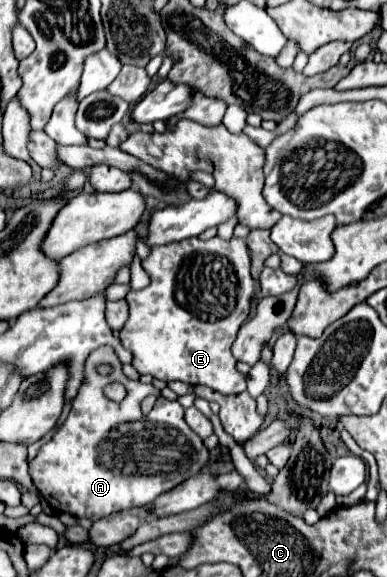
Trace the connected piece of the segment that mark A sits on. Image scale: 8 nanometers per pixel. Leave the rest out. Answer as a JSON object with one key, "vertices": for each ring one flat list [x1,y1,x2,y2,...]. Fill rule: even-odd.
{"vertices":[[100,346,86,358,84,382,72,400,64,426,30,462,30,476,36,490,56,512,100,520,112,512,148,506,156,496,196,476,208,464,210,452,202,438,184,422,184,408,178,402,158,394,152,412,142,414,140,402,154,392,156,388,152,384,124,376,122,362,110,346],[100,362,112,364,114,370,110,376,96,372],[108,382,122,382,128,396,122,402,112,402,104,394]]}

